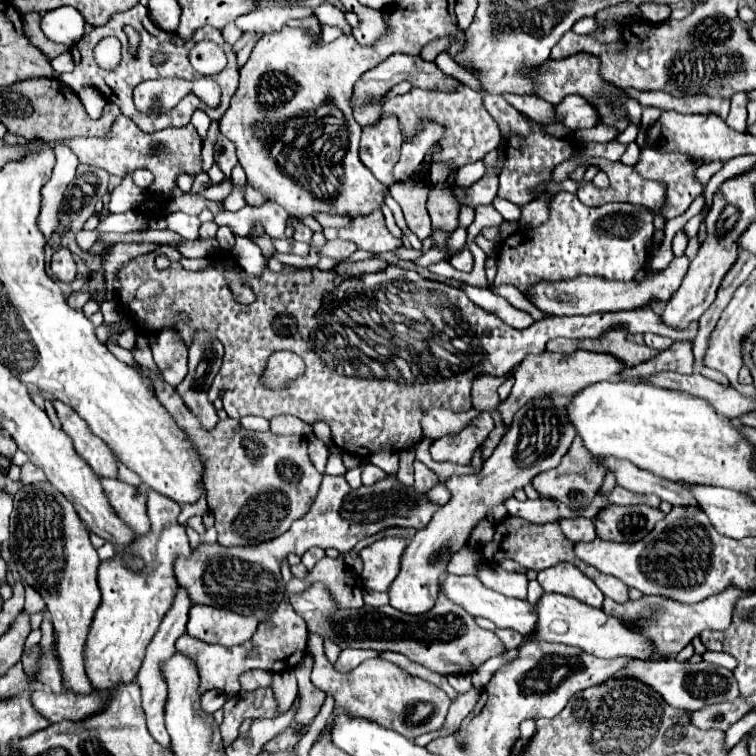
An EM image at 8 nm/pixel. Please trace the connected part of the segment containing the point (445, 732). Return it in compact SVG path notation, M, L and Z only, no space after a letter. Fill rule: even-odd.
M475 688L458 695L456 701L449 708L443 728L421 735L420 746L425 747L432 740L448 736L455 732L460 727L464 718L474 709L479 696L480 694Z

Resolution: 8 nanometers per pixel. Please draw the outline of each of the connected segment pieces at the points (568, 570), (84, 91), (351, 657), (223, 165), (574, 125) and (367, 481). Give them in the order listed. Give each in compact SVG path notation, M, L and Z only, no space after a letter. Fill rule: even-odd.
M556 564L554 568L548 568L544 572L538 572L538 582L544 588L544 592L556 592L564 596L572 596L584 604L590 606L602 606L604 594L600 588L584 576L574 564Z
M84 86L84 88L80 88L76 92L76 96L80 98L80 102L82 102L82 106L84 106L84 110L86 110L86 114L90 118L98 118L102 114L104 104L106 104L106 98L102 96L102 92L98 88Z
M346 648L341 651L337 664L334 664L334 667L342 673L347 673L357 667L364 660L378 657L379 653L379 651L373 649Z
M222 134L216 136L216 142L214 142L214 160L218 162L218 168L224 172L224 176L230 176L232 168L238 164L234 144L228 142ZM218 150L220 150L220 154L218 154Z
M568 96L556 106L556 118L570 130L592 128L600 122L596 108L582 96Z
M364 464L362 466L362 482L364 482L364 486L372 486L376 480L380 480L380 478L384 478L386 476L386 472L382 472L378 466L374 466L374 464Z

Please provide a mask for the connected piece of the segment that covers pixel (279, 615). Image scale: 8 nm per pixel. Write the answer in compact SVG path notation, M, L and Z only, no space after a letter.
M280 602L278 608L270 614L268 620L260 622L258 632L244 644L224 648L216 644L206 644L202 640L190 638L184 634L176 642L176 650L192 656L200 668L200 692L206 690L222 690L226 694L236 694L238 692L238 678L246 670L268 670L268 672L284 672L294 668L304 656L306 656L306 640L308 640L308 630L304 620L292 610L288 602Z

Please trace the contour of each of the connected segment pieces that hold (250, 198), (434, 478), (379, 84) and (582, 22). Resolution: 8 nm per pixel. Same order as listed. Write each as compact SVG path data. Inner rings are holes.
M246 184L246 190L244 190L244 200L248 206L262 206L264 202L268 202L268 196L256 188L252 188L250 184Z
M415 460L413 466L417 469L413 484L416 492L426 493L439 483L438 476L429 468L424 467L425 465L420 461Z
M390 54L386 60L382 60L378 66L374 66L372 70L368 70L364 76L360 76L360 82L356 82L352 98L350 98L350 106L352 108L362 108L366 104L374 104L380 102L384 98L384 94L394 88L398 82L402 80L410 80L416 88L436 88L436 90L452 90L456 86L456 80L442 74L434 62L424 62L422 58L414 58L410 54Z
M594 17L580 18L576 24L574 24L574 32L580 32L580 34L590 34L598 28L597 22Z

